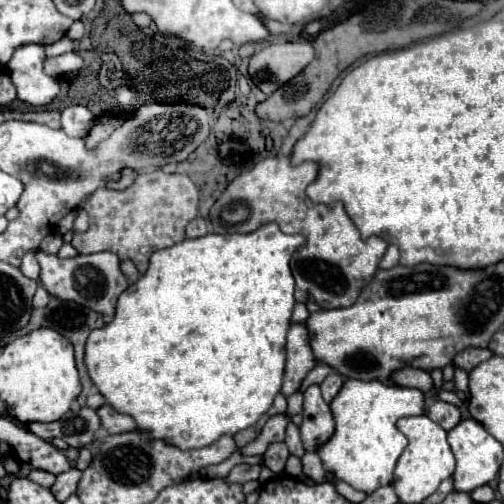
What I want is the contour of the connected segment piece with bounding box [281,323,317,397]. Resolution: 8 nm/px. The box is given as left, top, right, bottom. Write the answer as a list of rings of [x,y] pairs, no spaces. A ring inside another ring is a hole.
[[[293,323],[287,335],[287,365],[281,393],[289,397],[301,387],[301,381],[317,365],[313,349],[309,345],[309,331],[303,323]]]

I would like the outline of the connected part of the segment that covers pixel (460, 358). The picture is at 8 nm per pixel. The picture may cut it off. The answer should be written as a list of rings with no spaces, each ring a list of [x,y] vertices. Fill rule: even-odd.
[[[469,347],[469,349],[461,351],[461,353],[457,353],[455,359],[453,359],[453,363],[455,363],[455,367],[463,367],[465,371],[471,371],[475,365],[479,365],[479,363],[485,361],[485,359],[489,359],[491,355],[493,355],[491,349]]]

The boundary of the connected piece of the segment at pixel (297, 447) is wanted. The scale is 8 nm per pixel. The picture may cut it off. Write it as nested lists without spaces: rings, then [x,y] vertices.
[[[289,423],[289,425],[287,425],[287,437],[285,437],[285,443],[287,443],[291,455],[297,455],[297,457],[303,457],[303,455],[305,455],[303,441],[301,441],[301,435],[299,435],[299,427],[297,427],[295,423]]]

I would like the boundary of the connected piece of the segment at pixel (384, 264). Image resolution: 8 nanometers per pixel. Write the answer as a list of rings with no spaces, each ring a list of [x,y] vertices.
[[[393,244],[388,245],[387,251],[379,263],[379,269],[390,269],[398,264],[400,251]]]

